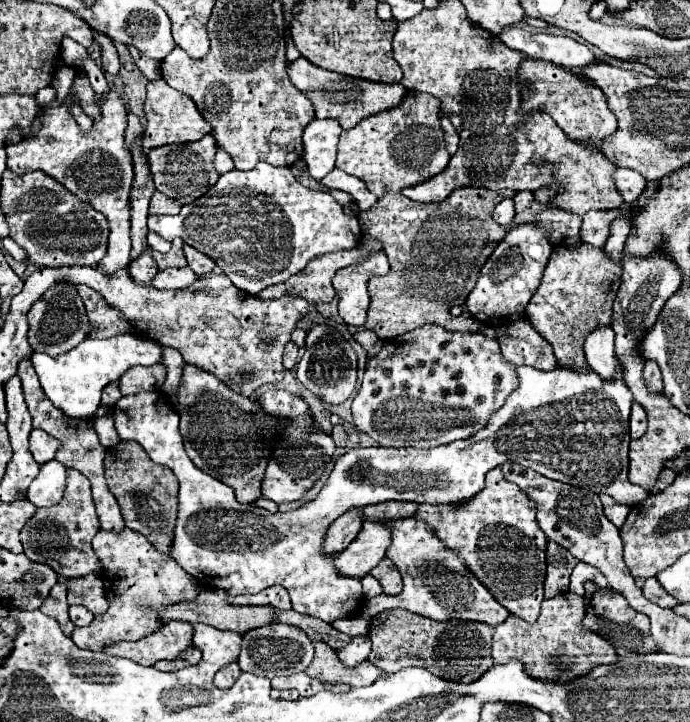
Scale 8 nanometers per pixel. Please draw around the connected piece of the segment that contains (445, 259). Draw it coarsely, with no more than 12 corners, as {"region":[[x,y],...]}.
{"region":[[502,192],[444,202],[386,194],[360,210],[390,272],[368,280],[366,328],[384,340],[454,318],[510,230]]}

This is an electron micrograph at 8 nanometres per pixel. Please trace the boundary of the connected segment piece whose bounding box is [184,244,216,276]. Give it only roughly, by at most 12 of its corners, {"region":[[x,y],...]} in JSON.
{"region":[[184,246],[188,266],[204,276],[216,262],[206,254]]}

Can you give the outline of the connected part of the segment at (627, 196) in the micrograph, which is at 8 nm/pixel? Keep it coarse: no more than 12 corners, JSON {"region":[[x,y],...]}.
{"region":[[618,168],[616,188],[632,204],[646,188],[646,180],[632,170]]}

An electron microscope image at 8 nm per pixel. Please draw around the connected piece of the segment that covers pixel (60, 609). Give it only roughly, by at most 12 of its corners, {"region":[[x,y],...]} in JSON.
{"region":[[56,584],[40,606],[60,624],[66,636],[74,624],[68,618],[66,588]]}

